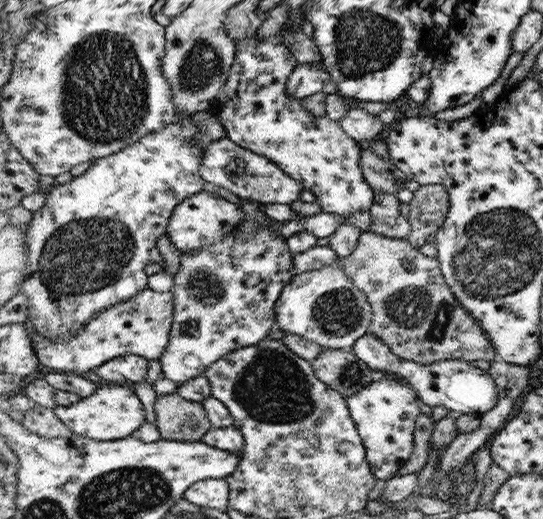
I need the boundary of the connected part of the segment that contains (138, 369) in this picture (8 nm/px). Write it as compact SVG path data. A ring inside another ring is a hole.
M135 354L111 360L96 373L111 384L136 384L149 376L149 360Z

